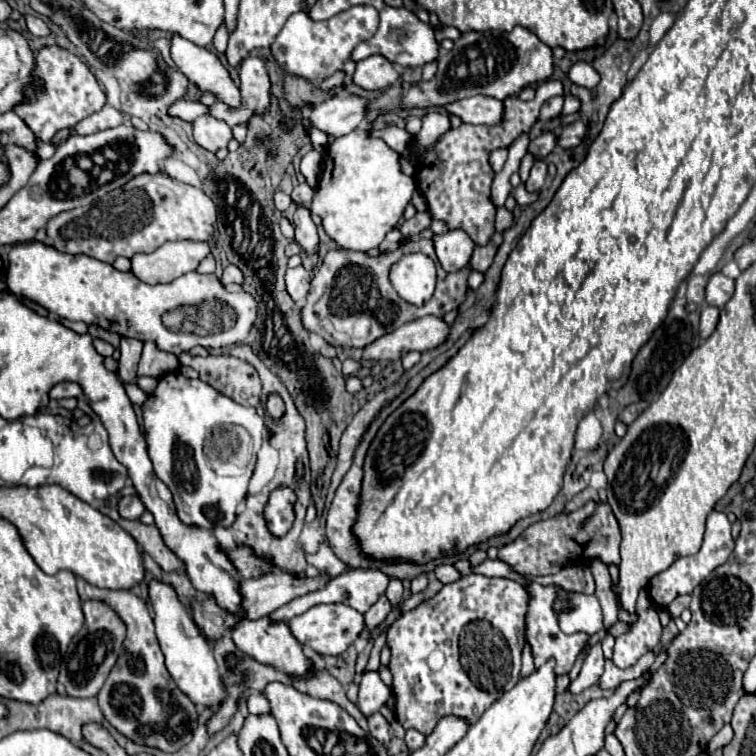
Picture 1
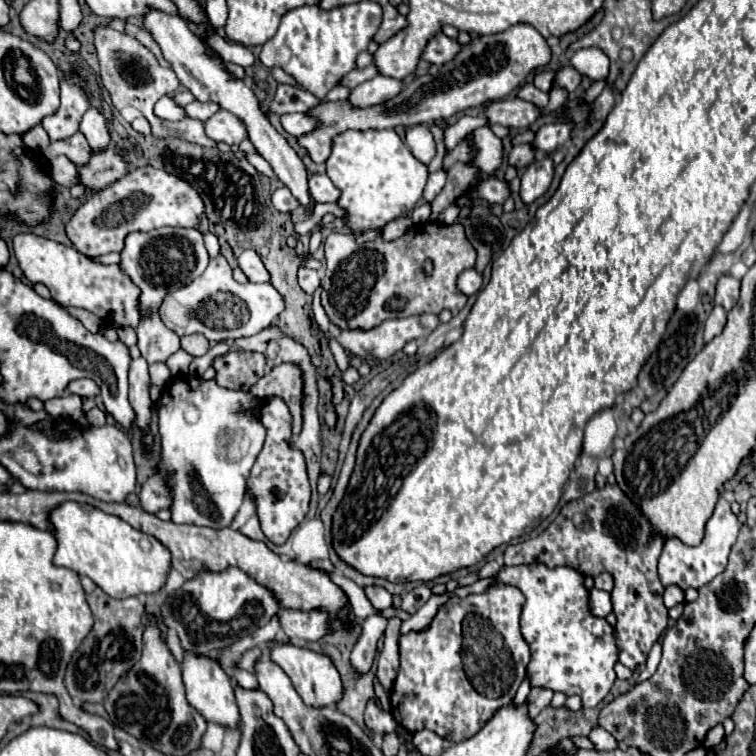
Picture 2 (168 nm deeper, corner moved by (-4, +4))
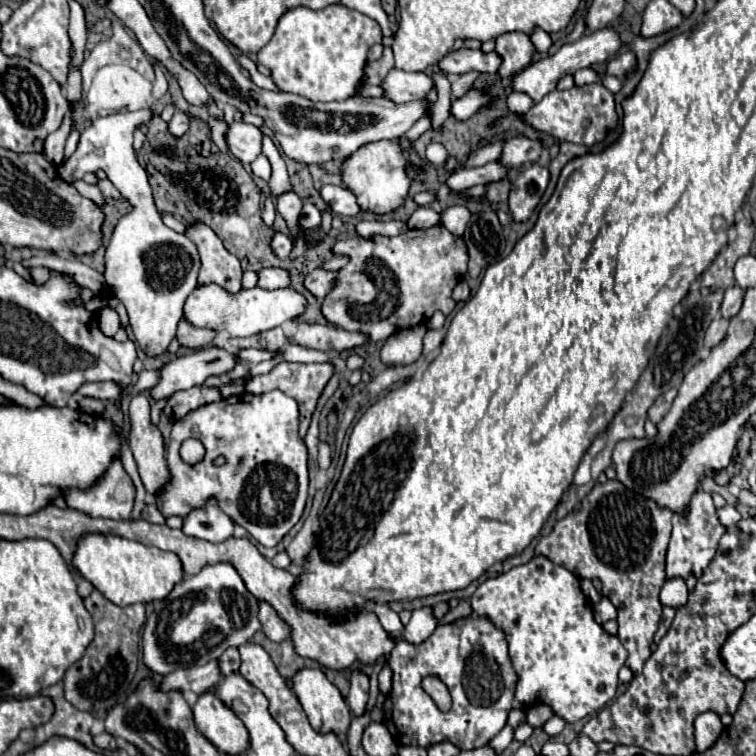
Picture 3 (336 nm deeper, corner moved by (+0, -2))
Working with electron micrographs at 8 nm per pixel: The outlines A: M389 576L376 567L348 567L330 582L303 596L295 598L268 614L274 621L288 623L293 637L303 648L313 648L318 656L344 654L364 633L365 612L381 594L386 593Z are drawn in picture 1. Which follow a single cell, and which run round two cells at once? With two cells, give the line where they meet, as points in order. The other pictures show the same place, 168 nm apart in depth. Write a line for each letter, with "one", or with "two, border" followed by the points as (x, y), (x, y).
A: two, border (364, 615), (344, 603), (317, 603), (294, 615), (288, 622)

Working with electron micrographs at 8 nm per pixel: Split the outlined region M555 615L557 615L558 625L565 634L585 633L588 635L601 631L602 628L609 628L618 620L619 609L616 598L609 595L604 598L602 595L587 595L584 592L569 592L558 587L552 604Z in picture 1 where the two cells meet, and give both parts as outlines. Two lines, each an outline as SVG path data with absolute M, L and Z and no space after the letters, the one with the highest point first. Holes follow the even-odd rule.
M558 587L552 604L558 625L565 634L595 634L604 628L602 608L597 595L569 592Z
M599 595L598 600L602 608L604 627L609 628L618 620L619 609L616 604L616 598L612 595L609 595L609 598Z

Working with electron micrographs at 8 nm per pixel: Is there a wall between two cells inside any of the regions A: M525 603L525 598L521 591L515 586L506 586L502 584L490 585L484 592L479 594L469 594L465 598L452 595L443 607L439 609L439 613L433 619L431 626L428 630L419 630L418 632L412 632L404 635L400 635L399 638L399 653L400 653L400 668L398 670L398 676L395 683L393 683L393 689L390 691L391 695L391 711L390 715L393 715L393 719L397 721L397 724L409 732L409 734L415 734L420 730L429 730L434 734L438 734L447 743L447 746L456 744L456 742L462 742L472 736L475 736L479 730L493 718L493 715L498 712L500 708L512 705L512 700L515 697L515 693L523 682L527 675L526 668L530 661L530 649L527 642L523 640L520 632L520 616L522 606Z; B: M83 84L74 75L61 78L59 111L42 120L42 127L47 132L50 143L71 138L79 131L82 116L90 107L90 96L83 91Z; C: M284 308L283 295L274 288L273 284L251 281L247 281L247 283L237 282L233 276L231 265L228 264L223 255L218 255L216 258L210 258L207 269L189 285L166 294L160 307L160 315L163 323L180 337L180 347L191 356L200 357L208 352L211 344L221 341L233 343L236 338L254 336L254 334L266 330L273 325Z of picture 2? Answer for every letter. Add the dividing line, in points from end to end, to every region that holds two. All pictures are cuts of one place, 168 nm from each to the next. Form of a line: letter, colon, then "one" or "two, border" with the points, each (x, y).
A: one
B: one
C: two, border (180, 337), (189, 333), (200, 332), (210, 344)

